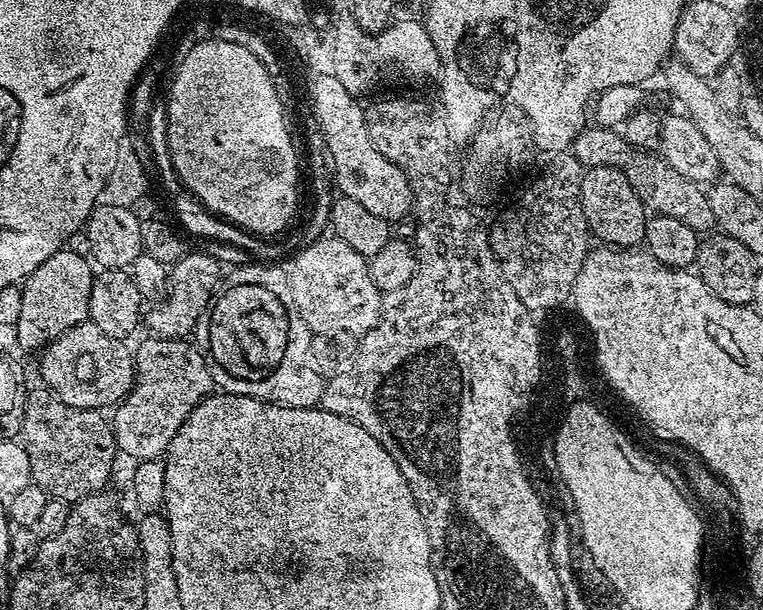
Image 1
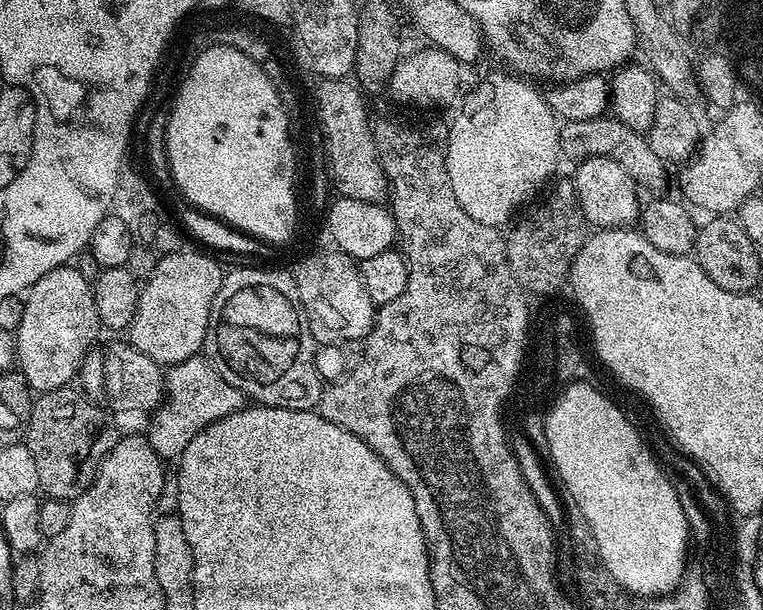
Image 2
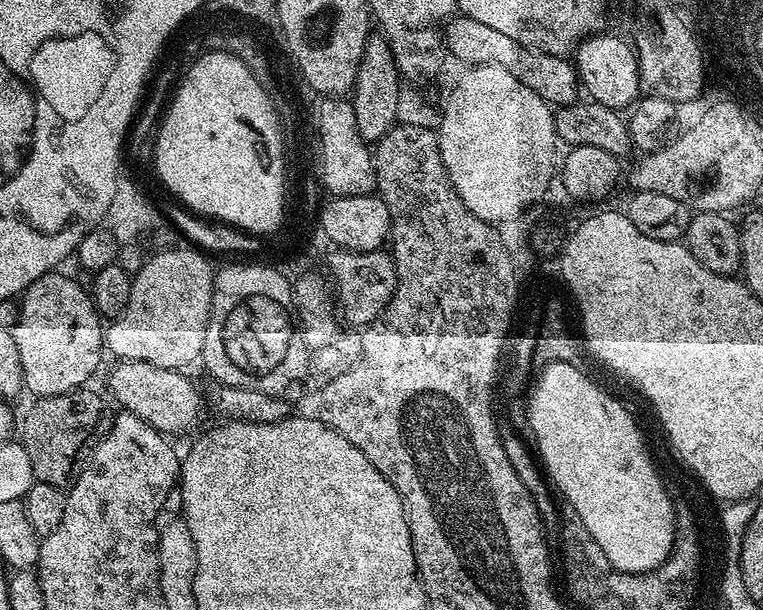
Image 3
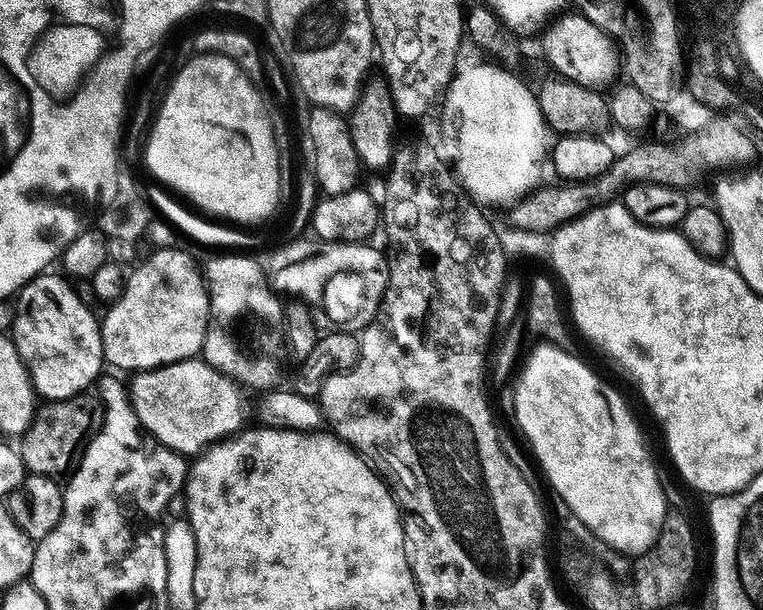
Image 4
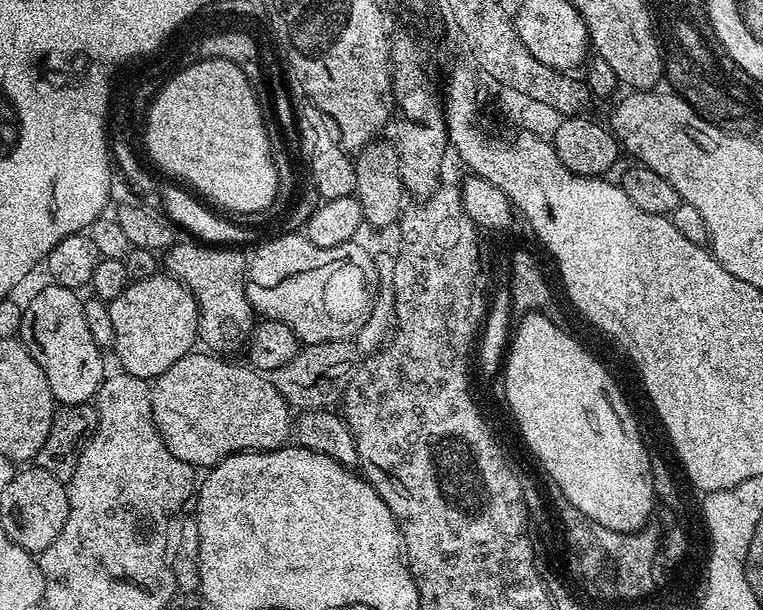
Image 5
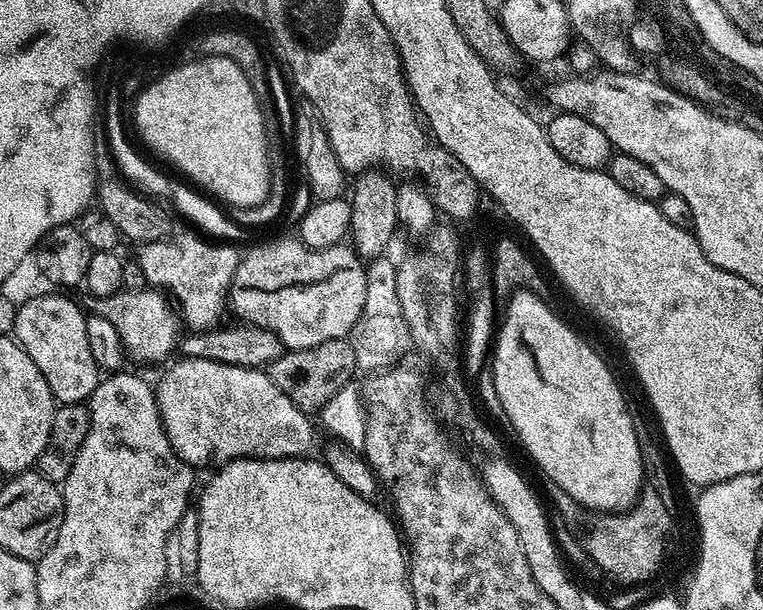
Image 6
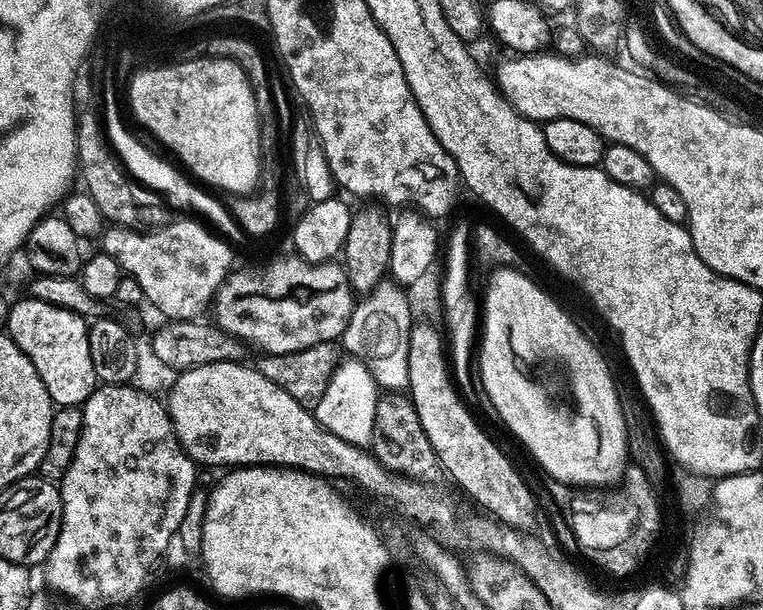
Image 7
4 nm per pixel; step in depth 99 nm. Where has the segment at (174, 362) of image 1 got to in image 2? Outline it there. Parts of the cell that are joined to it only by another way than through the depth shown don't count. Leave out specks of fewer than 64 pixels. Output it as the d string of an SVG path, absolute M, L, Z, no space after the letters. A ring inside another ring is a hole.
M200 354L171 365L164 377L164 390L166 395L160 407L151 413L152 425L146 431L146 439L165 462L179 458L203 428L246 407L244 392L238 390L238 386L230 386Z

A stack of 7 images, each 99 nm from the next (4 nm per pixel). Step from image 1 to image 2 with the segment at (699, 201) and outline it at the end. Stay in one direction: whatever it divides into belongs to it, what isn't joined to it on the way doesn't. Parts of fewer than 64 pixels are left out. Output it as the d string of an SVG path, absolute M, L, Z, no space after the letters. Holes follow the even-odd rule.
M611 115L595 116L589 121L570 121L559 125L560 150L565 157L567 155L572 162L588 160L591 156L598 158L610 158L630 174L630 178L636 181L641 189L649 188L652 194L660 194L668 184L668 172L665 161L650 150L648 138L645 133L635 132L630 126L613 118Z

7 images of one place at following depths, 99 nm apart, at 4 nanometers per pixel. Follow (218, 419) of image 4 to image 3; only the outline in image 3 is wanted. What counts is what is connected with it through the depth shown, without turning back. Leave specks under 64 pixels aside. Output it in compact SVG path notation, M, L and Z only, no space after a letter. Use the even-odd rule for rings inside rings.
M121 360L108 376L111 399L121 405L123 411L142 418L161 434L188 432L200 420L200 392L190 377L175 368L159 368L150 362Z

